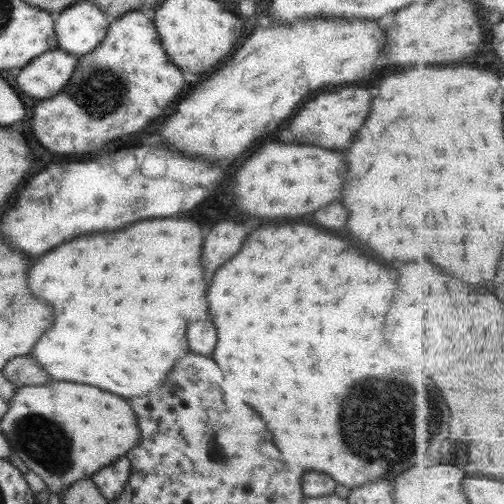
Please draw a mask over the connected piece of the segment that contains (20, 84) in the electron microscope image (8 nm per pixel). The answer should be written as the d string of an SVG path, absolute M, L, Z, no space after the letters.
M59 48L42 52L13 72L17 78L11 83L22 96L27 94L37 100L51 98L67 84L77 59Z

